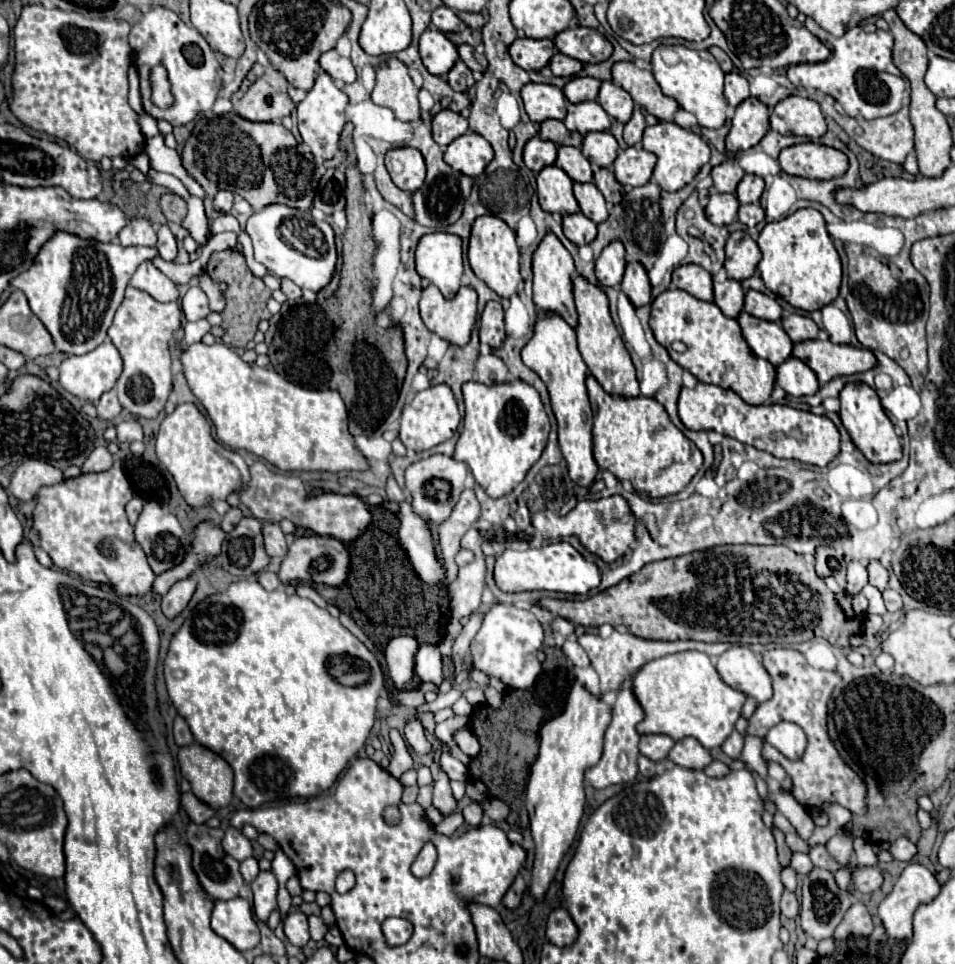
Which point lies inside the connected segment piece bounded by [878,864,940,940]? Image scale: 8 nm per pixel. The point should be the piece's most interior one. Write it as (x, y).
(917, 885)

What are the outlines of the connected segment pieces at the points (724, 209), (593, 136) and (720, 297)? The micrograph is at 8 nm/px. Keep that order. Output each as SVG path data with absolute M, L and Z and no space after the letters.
M712 192L708 198L708 206L706 206L706 216L712 224L716 226L726 226L732 224L738 216L738 198L734 194L720 194L720 192Z
M590 132L582 144L584 156L598 168L608 168L618 156L618 142L610 132Z
M726 278L726 280L716 280L714 282L714 298L716 306L728 316L728 318L738 318L740 312L744 310L744 288L740 286L738 280Z

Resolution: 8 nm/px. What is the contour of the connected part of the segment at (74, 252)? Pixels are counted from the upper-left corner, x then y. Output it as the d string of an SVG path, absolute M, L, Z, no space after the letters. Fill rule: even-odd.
M56 232L54 238L42 246L30 270L16 276L12 286L26 294L32 312L50 332L56 350L68 356L78 356L104 342L106 330L112 324L114 312L124 298L124 290L132 274L144 260L152 260L156 256L156 246L124 248L120 244L100 244L96 240L76 238L68 232ZM84 284L86 294L82 298Z

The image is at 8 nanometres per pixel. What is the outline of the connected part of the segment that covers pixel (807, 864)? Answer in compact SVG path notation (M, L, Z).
M794 854L792 856L792 864L790 864L798 874L808 874L812 868L814 868L814 864L810 862L810 858L806 856L806 854Z

